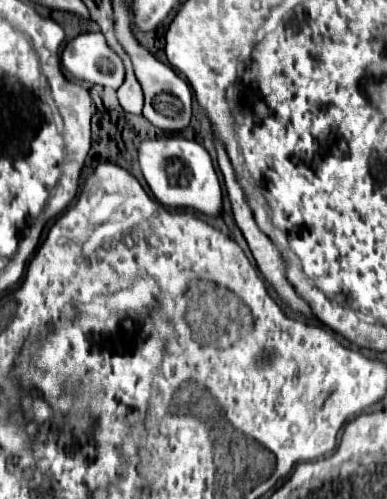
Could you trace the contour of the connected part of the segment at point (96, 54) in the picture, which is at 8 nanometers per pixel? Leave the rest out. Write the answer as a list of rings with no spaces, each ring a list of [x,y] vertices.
[[[83,33],[71,39],[61,53],[61,63],[77,81],[119,89],[125,79],[121,59],[107,47],[101,33]]]

